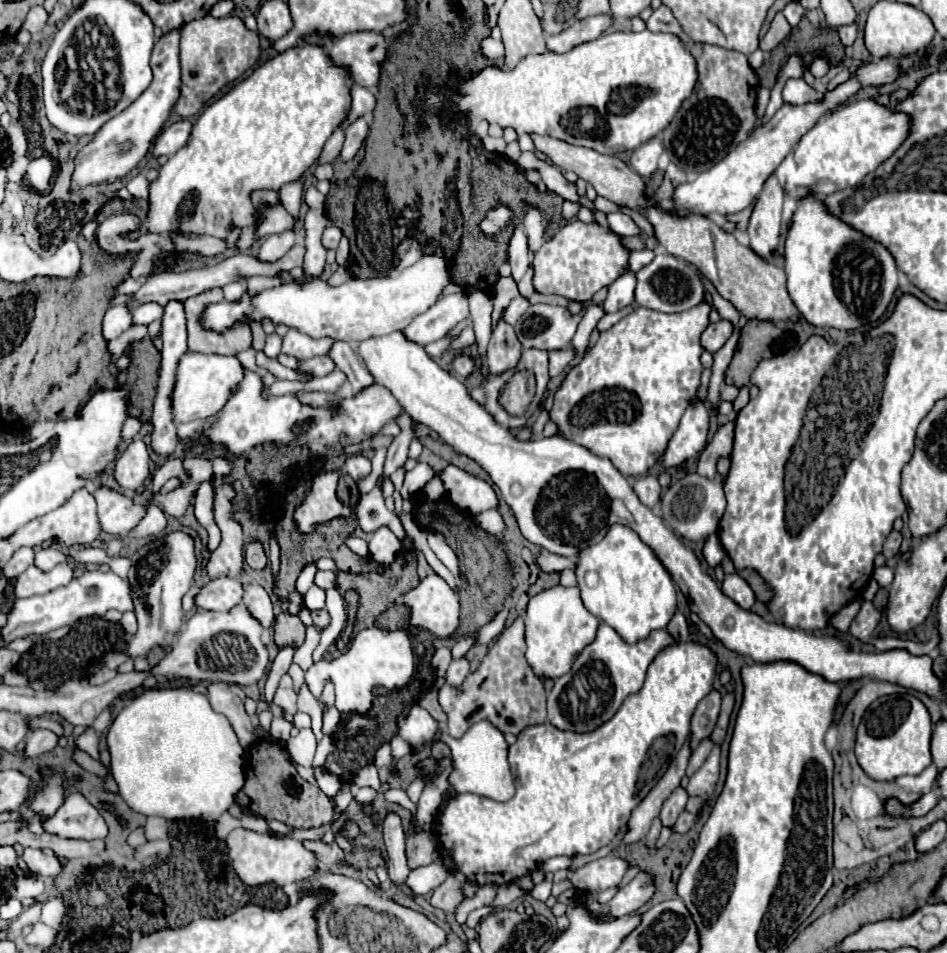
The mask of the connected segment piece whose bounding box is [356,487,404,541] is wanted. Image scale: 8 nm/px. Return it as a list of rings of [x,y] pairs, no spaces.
[[[374,487],[372,493],[360,497],[360,503],[356,507],[356,517],[364,533],[374,533],[378,527],[390,527],[390,531],[394,531],[394,535],[400,541],[404,539],[404,529],[400,525],[400,519],[394,515],[394,511],[386,509],[384,499],[380,495],[380,487]]]

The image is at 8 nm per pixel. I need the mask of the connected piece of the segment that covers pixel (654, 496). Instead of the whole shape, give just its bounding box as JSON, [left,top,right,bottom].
[634,475,662,509]

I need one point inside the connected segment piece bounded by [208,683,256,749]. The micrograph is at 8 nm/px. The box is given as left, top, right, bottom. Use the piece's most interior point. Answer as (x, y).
(228, 699)

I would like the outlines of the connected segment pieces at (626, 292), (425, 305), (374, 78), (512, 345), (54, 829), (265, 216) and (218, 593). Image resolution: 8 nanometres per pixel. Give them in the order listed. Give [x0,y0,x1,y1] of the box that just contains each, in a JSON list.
[[604,271,636,311],[200,255,448,345],[330,31,388,89],[488,321,522,375],[42,793,108,839],[256,205,298,237],[194,575,242,611]]

